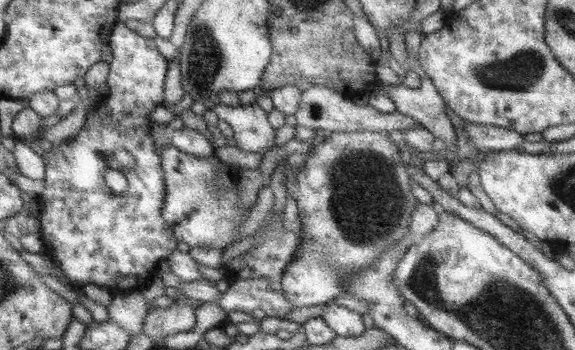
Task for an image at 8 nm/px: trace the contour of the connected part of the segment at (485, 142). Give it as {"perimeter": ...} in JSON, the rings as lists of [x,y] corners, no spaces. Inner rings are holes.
{"perimeter":[[[464,121],[465,134],[474,142],[477,149],[510,151],[523,143],[524,135],[512,129],[498,126],[478,125]]]}

